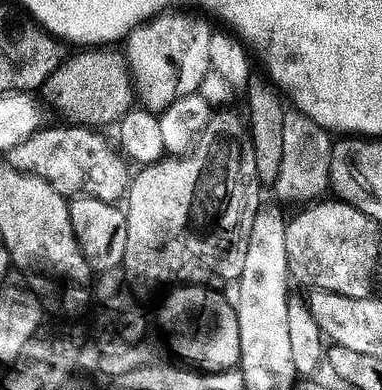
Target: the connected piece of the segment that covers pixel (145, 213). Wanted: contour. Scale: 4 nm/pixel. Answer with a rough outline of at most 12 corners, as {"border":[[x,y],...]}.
{"border":[[219,111],[134,174],[122,270],[242,278],[265,204],[248,122]]}

